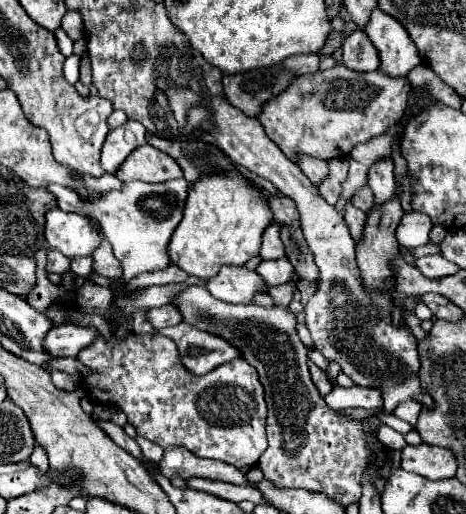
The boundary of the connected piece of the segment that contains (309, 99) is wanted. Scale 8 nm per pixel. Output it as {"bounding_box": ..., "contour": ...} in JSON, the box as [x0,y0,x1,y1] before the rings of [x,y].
{"bounding_box":[261,65,411,161],"contour":[[[335,65],[315,75],[301,75],[295,87],[265,103],[261,123],[279,149],[295,161],[299,153],[317,159],[347,157],[357,143],[367,143],[395,127],[409,103],[411,83],[407,77],[391,77],[383,71],[357,73],[345,65]]]}

